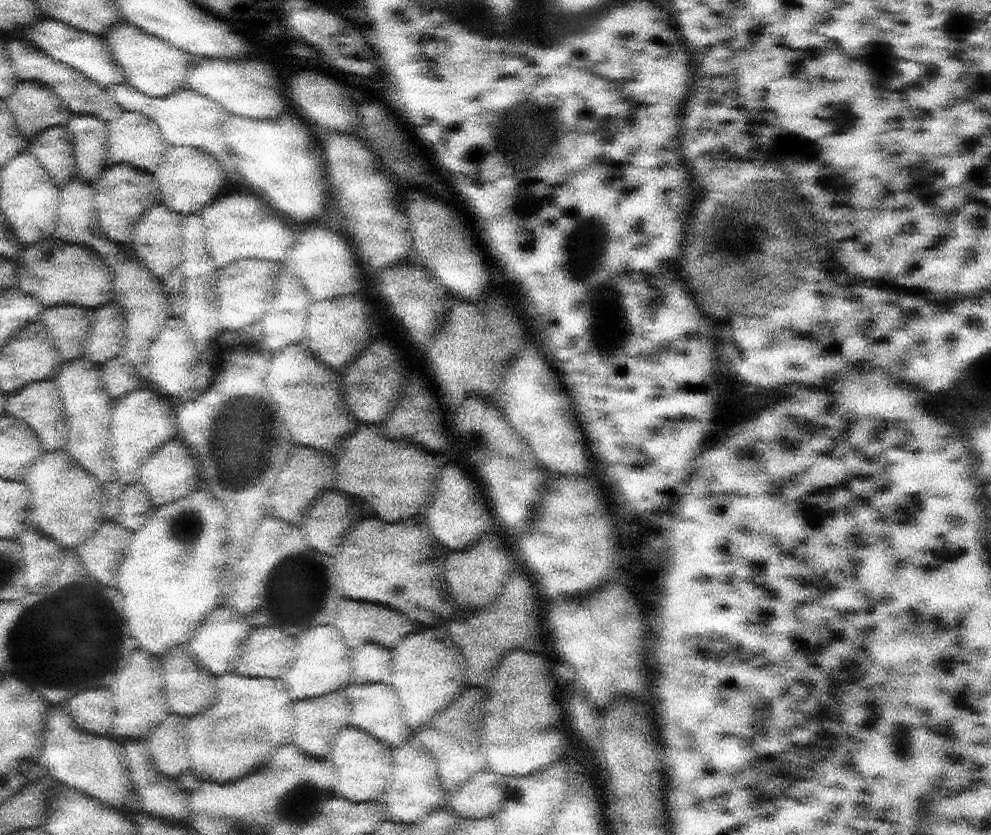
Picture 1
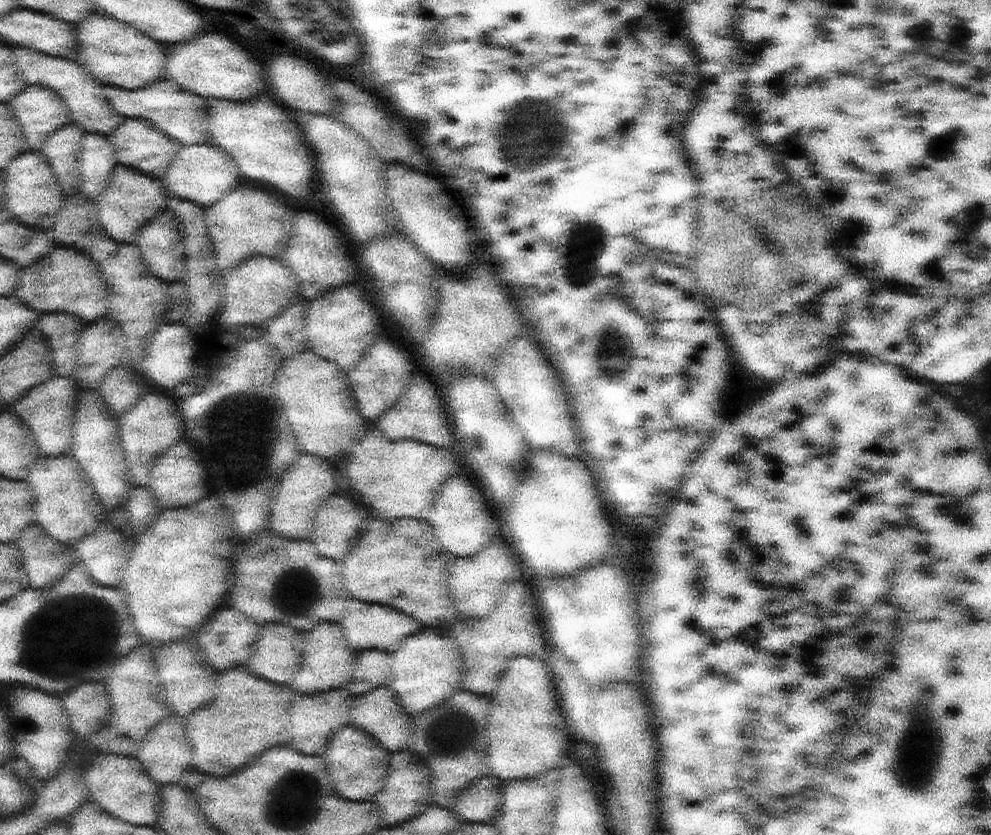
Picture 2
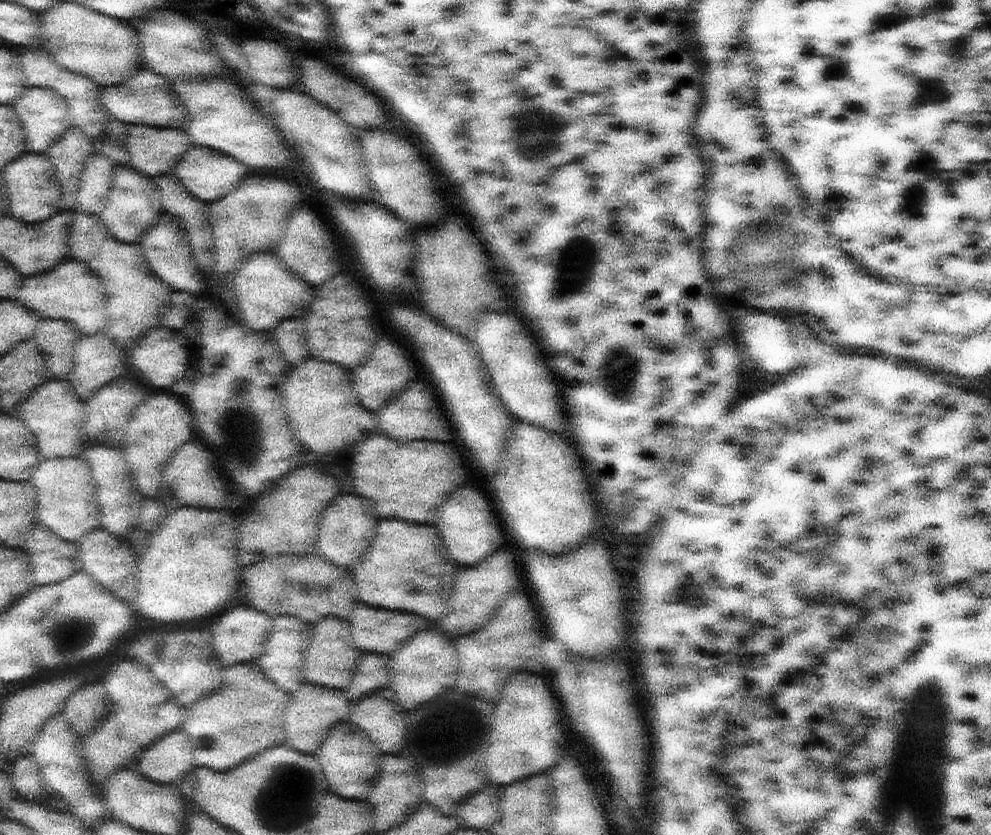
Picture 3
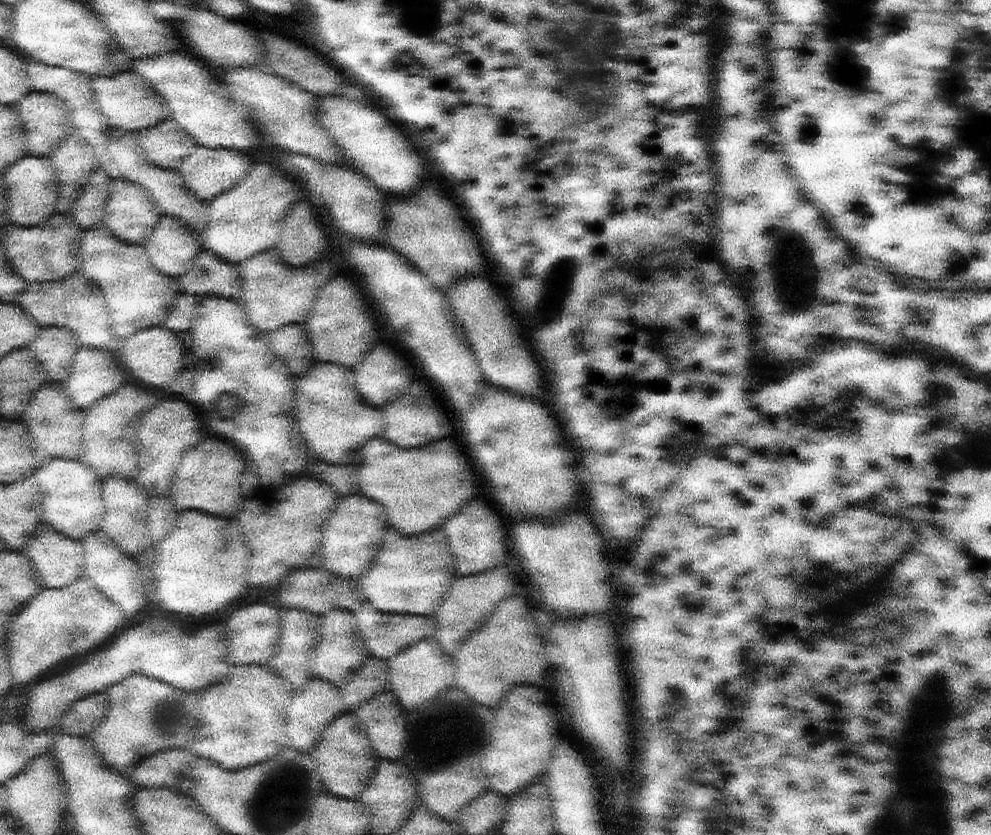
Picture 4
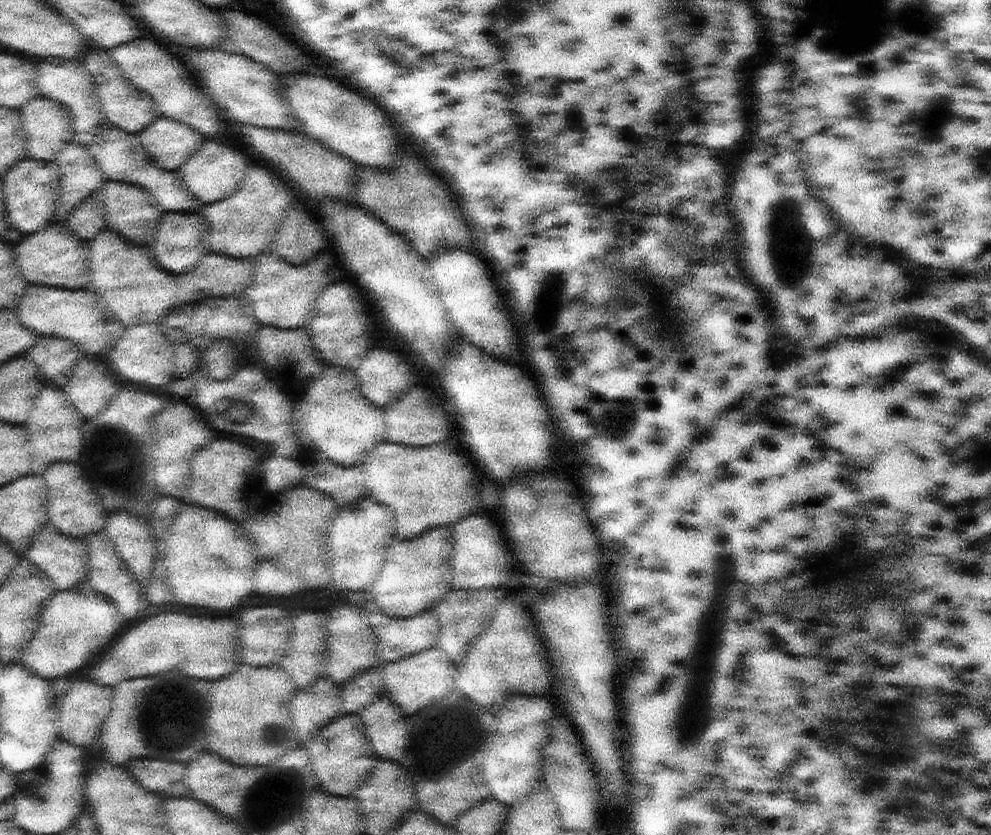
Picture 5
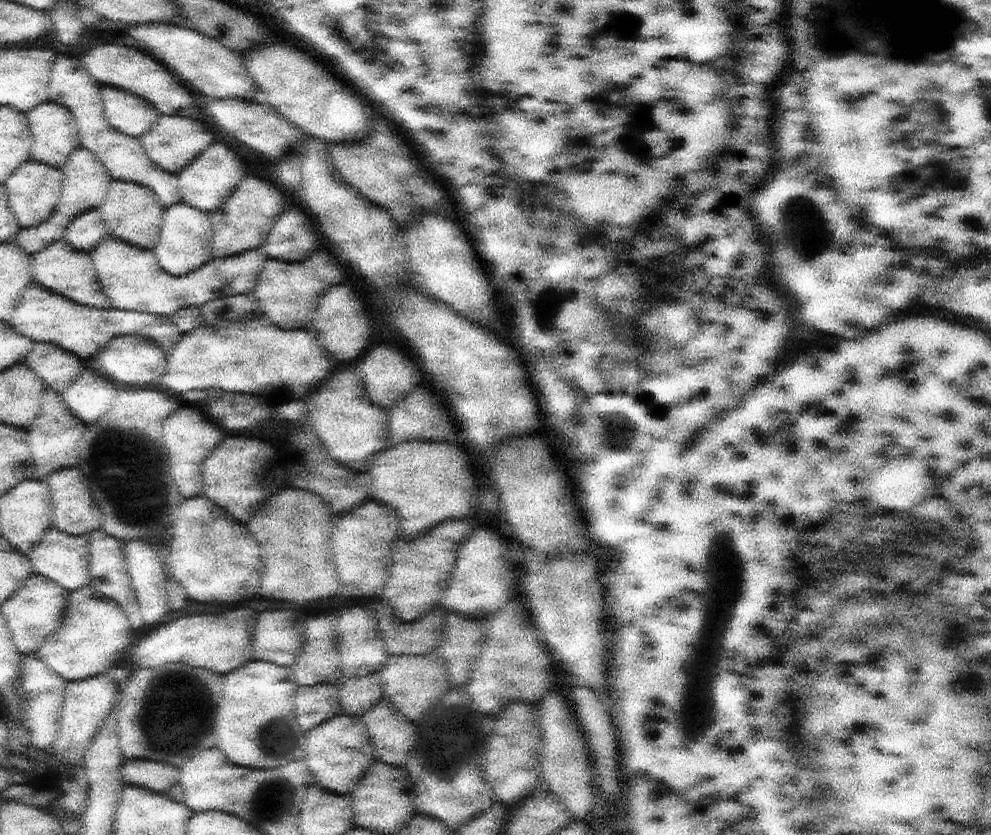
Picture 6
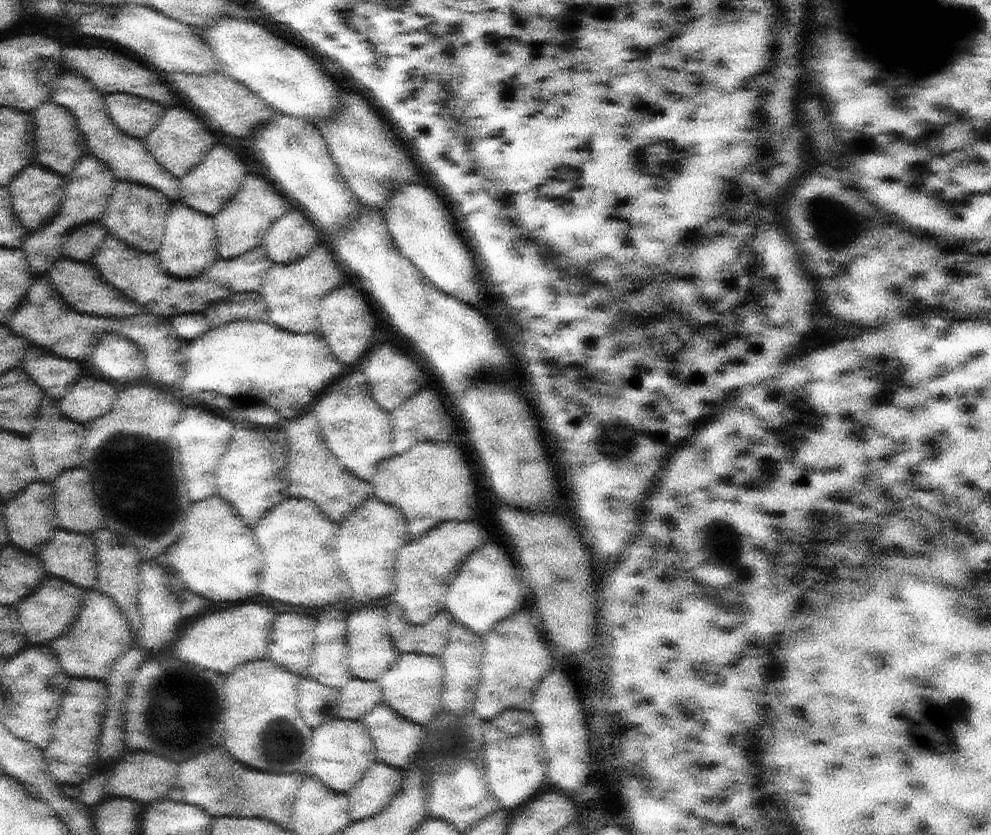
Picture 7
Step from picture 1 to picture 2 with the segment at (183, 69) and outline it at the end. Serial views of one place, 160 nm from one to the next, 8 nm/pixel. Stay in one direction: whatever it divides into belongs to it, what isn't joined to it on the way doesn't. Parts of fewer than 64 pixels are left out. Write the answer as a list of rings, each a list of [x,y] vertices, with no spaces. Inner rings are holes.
[[[100,12],[88,16],[74,26],[77,42],[77,62],[104,86],[138,90],[164,79],[168,48],[163,43],[146,36],[132,25]]]

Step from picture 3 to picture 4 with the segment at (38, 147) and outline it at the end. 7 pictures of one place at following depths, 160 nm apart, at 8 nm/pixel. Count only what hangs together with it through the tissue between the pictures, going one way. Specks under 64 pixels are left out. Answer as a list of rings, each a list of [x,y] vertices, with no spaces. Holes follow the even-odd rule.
[[[32,91],[16,106],[30,135],[34,156],[54,156],[54,152],[58,152],[73,133],[73,126],[68,121],[69,104],[56,95]]]

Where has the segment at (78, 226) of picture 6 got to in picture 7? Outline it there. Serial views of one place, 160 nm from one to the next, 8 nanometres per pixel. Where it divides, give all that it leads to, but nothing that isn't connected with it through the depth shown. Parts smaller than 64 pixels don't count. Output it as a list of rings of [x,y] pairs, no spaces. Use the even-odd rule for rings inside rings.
[[[82,224],[78,230],[72,232],[72,236],[63,244],[60,254],[64,258],[87,262],[96,254],[98,244],[104,240],[106,228],[100,224]]]

